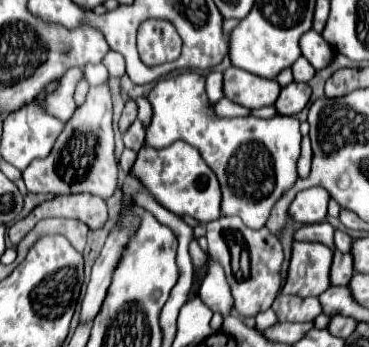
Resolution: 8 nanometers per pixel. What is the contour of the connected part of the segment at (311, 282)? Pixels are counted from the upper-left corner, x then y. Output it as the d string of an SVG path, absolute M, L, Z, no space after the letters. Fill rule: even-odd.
M295 242L289 266L289 276L283 286L283 294L295 294L301 298L321 296L331 286L331 262L333 250L323 244Z

